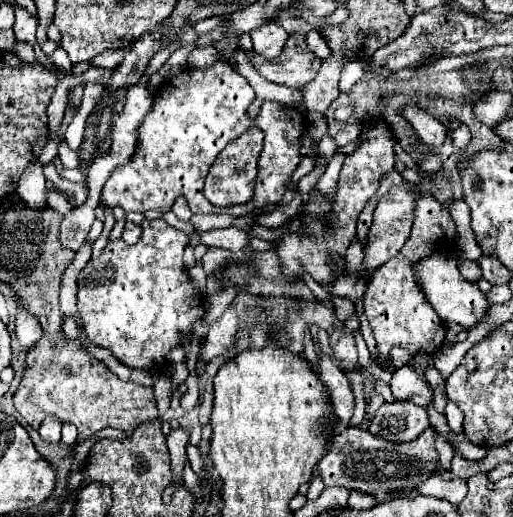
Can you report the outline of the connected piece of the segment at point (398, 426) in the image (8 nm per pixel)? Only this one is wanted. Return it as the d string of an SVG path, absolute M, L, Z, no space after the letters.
M385 402L373 416L369 432L377 438L387 438L391 442L411 442L427 430L429 418L421 406L413 402Z

